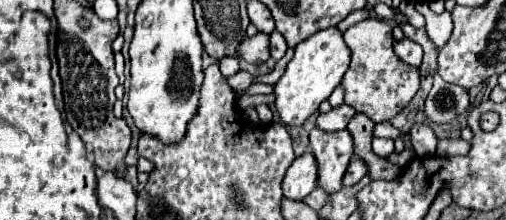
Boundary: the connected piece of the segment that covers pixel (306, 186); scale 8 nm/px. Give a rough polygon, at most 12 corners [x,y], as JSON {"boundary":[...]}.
{"boundary":[[312,151],[290,165],[282,191],[304,199],[318,183]]}

